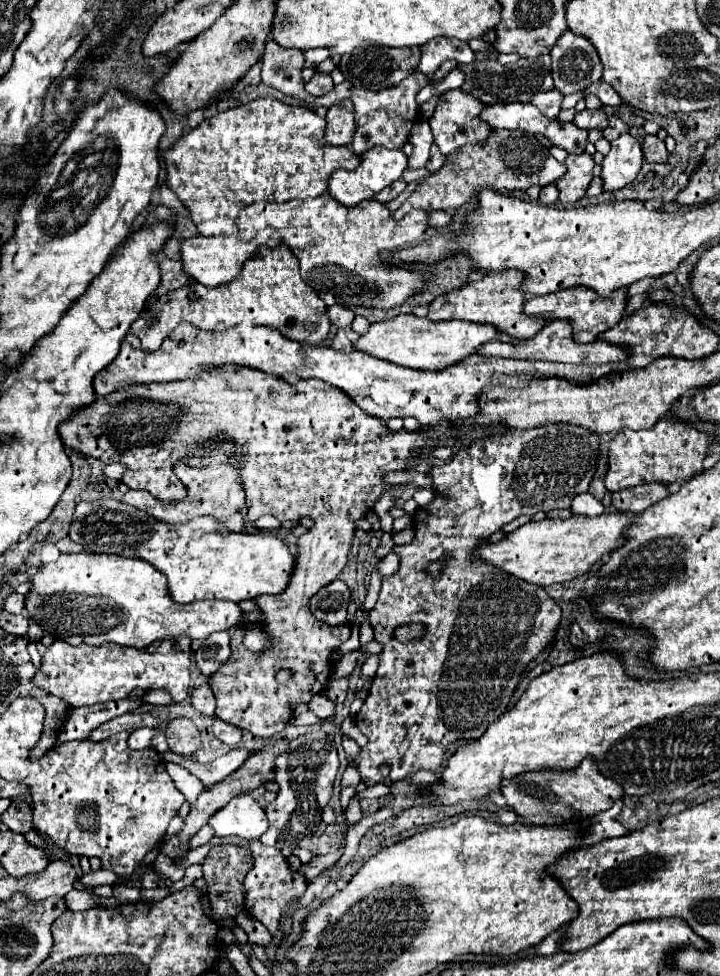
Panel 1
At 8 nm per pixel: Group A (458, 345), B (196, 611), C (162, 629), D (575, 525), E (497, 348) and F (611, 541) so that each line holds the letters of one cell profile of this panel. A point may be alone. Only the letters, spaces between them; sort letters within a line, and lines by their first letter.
A
B C
D F
E

